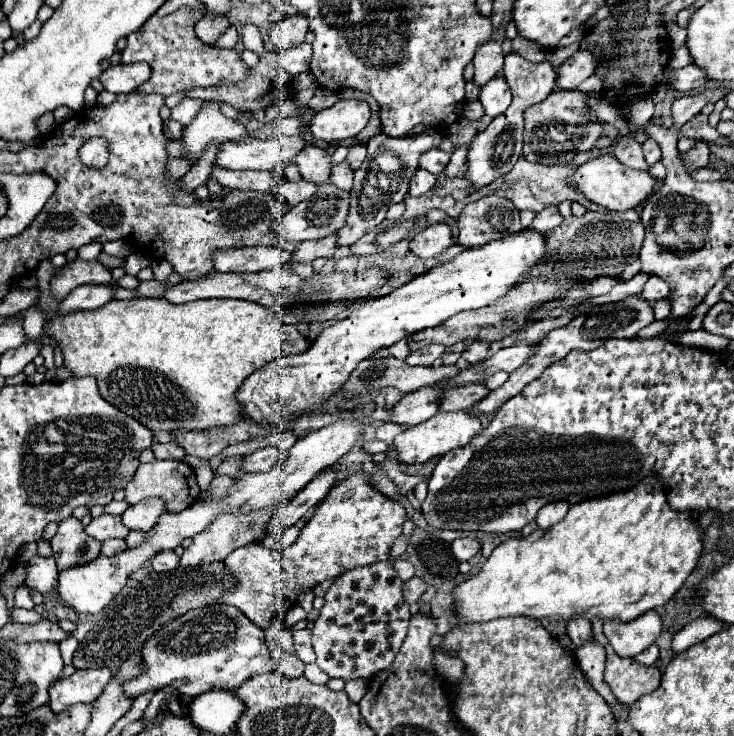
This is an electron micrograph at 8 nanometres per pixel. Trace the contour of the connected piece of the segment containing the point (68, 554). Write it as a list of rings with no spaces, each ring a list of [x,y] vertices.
[[[67,518],[59,524],[57,534],[51,540],[53,558],[57,562],[57,570],[83,566],[91,560],[95,560],[101,552],[101,542],[91,540],[85,534],[83,524],[77,518]]]

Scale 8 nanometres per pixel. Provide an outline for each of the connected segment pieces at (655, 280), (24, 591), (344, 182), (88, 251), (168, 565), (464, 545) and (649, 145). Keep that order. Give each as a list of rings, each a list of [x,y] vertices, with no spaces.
[[[651,276],[643,288],[643,298],[649,300],[649,302],[655,302],[655,300],[663,300],[663,298],[669,298],[669,284],[665,280],[661,280],[659,276]]]
[[[23,584],[18,586],[14,594],[14,602],[17,607],[25,609],[33,609],[35,607],[34,602],[31,599],[30,591],[28,588],[25,588]]]
[[[341,162],[341,164],[337,164],[337,166],[333,168],[333,172],[331,172],[331,182],[333,182],[337,188],[341,188],[341,190],[351,192],[351,186],[353,186],[353,170],[347,166],[347,162]]]
[[[92,242],[90,244],[81,247],[78,250],[77,258],[81,258],[82,260],[87,261],[96,260],[101,251],[102,251],[102,244],[100,242]]]
[[[165,550],[165,552],[159,552],[151,558],[151,566],[155,572],[169,572],[169,570],[175,570],[179,564],[179,556],[173,552],[173,550]]]
[[[459,538],[451,544],[451,548],[453,548],[455,558],[459,562],[463,562],[463,560],[471,560],[475,554],[479,554],[481,542],[477,538]]]
[[[647,140],[642,144],[644,158],[649,164],[655,164],[655,162],[659,162],[661,160],[661,148],[659,148],[659,144],[655,144],[655,140]]]

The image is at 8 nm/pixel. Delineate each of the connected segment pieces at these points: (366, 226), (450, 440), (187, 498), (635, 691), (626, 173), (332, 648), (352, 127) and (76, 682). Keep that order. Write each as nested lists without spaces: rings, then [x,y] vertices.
[[[363,164],[359,170],[355,170],[355,186],[351,192],[351,210],[349,210],[343,230],[339,230],[339,246],[349,246],[349,244],[357,242],[371,228],[375,228],[377,224],[381,224],[385,220],[385,212],[389,206],[381,206],[375,214],[361,214],[361,208],[359,208],[361,191],[359,188],[361,188],[361,184],[364,186],[365,180],[365,164]]]
[[[437,412],[429,420],[425,420],[419,426],[411,426],[403,430],[395,438],[395,450],[399,456],[399,462],[403,464],[421,464],[427,462],[433,456],[443,456],[453,448],[465,446],[471,438],[475,438],[481,432],[481,422],[477,416],[471,416],[469,412]]]
[[[155,460],[153,464],[141,464],[133,476],[133,480],[127,484],[125,488],[127,492],[127,502],[129,504],[137,504],[143,498],[151,498],[151,496],[159,496],[167,502],[167,512],[181,512],[183,508],[187,508],[189,504],[197,502],[199,498],[199,484],[195,480],[195,472],[189,464],[185,462],[177,462],[177,460]]]
[[[607,644],[605,682],[615,698],[623,704],[635,704],[643,694],[653,692],[661,682],[661,672],[655,666],[643,666],[633,658],[621,658]]]
[[[609,154],[581,164],[575,170],[575,174],[567,178],[567,182],[575,186],[589,202],[595,202],[607,210],[631,210],[631,208],[641,206],[657,184],[657,180],[649,172],[623,166],[617,158]]]
[[[377,562],[367,566],[357,566],[343,576],[337,576],[335,582],[325,592],[325,606],[321,608],[319,618],[313,624],[313,650],[317,654],[317,666],[329,674],[329,678],[343,678],[355,680],[355,678],[371,678],[377,672],[391,666],[395,660],[411,620],[409,604],[403,598],[403,580],[397,576],[393,562]]]
[[[339,100],[335,106],[317,112],[309,124],[319,142],[341,142],[357,136],[369,122],[371,108],[365,100]]]
[[[107,668],[75,670],[73,676],[59,680],[57,684],[51,686],[49,706],[57,714],[57,712],[65,712],[73,704],[93,702],[95,696],[103,692],[107,680],[111,680],[111,672],[107,672]]]

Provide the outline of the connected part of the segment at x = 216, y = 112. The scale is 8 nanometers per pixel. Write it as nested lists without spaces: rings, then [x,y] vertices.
[[[209,100],[207,104],[203,102],[195,120],[191,120],[183,128],[183,136],[181,136],[183,152],[185,158],[191,162],[191,166],[201,158],[203,150],[209,144],[223,140],[241,140],[247,134],[243,126],[225,118],[219,108],[221,108],[221,100]]]

